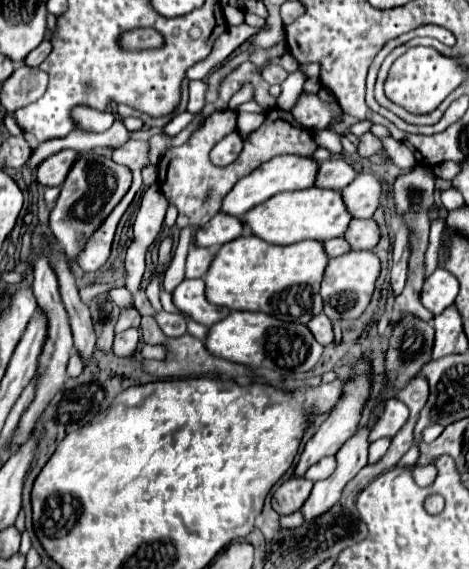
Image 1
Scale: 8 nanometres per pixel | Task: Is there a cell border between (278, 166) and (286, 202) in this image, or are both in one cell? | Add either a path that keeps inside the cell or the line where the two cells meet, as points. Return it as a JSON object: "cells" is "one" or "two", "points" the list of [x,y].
{"cells":"two","points":[[242,218],[253,207],[268,201],[273,195],[315,186]]}

